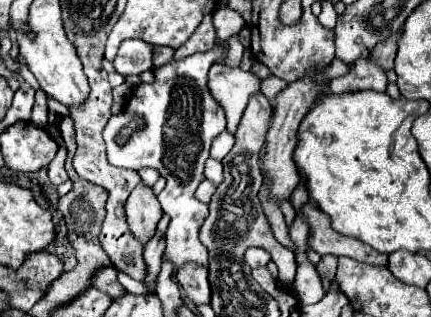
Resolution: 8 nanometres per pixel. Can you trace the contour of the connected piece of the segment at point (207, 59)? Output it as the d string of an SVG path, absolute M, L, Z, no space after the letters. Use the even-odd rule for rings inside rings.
M217 43L211 51L195 53L185 59L173 59L157 69L153 69L153 83L141 83L131 91L131 97L123 109L123 113L113 115L103 131L103 139L107 145L107 159L111 165L141 169L153 167L165 179L167 185L157 197L165 215L171 217L171 223L165 233L165 259L173 265L177 273L183 265L195 263L201 267L209 267L209 255L205 245L199 241L199 229L209 215L209 207L195 199L195 191L199 183L205 179L203 167L209 159L209 149L213 139L225 131L225 111L213 99L207 87L207 73L213 63L221 63L227 57L227 47ZM141 117L143 125L139 131L133 131L129 139L119 145L117 135L125 129L133 119Z

